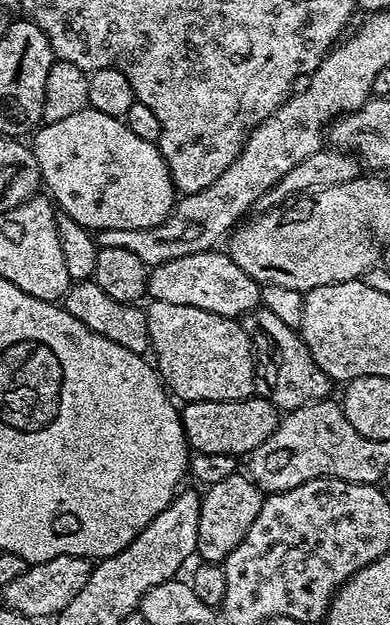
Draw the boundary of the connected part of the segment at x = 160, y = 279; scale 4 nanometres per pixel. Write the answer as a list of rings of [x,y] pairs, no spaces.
[[[213,249],[202,253],[190,253],[190,257],[178,257],[148,272],[149,300],[170,301],[170,305],[194,305],[194,309],[206,309],[206,313],[218,313],[228,319],[236,319],[261,306],[261,284],[244,273],[223,250]]]

